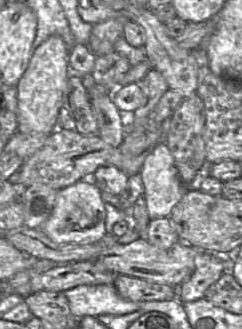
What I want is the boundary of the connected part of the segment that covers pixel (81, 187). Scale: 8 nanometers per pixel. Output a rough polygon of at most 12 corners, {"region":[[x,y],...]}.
{"region":[[93,178],[58,190],[40,227],[57,244],[90,244],[106,234]]}

